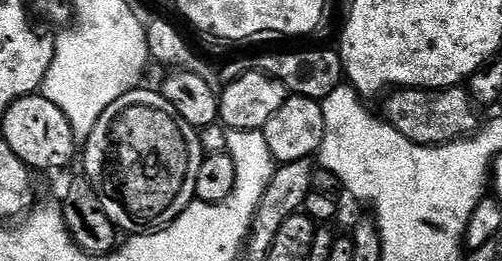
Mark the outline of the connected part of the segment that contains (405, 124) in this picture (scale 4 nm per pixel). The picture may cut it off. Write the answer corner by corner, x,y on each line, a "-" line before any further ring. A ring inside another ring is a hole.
452,86
449,90
395,88
390,91
389,97
391,99
381,111
382,117
413,144
443,146
446,142
457,142
464,136
474,135
480,129
480,111
463,86

